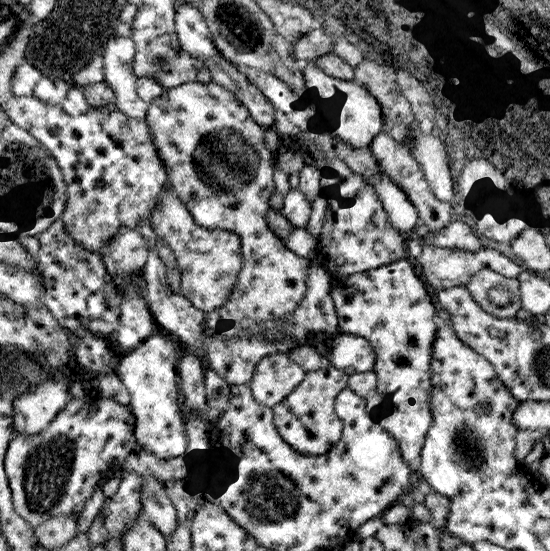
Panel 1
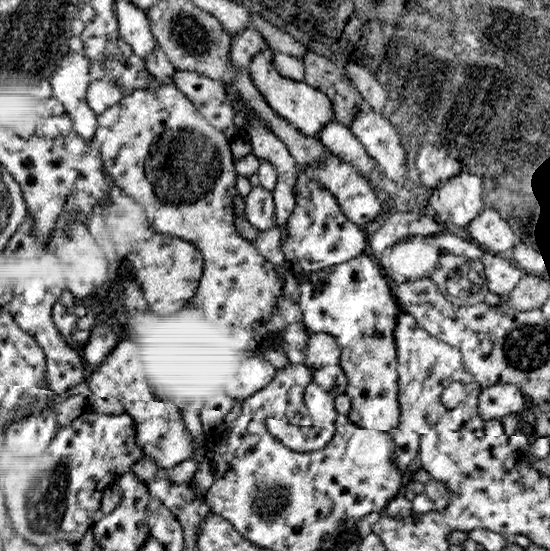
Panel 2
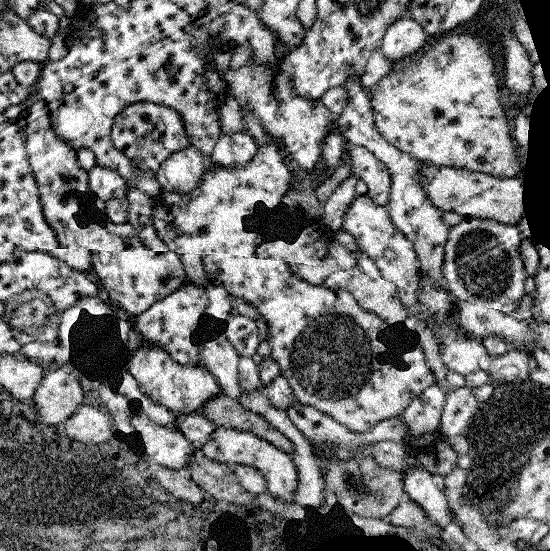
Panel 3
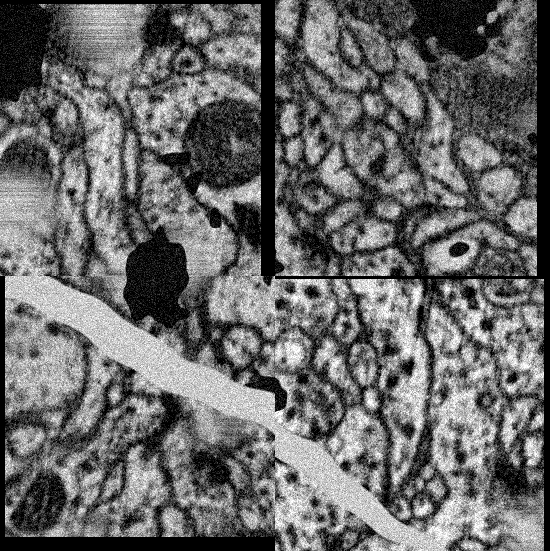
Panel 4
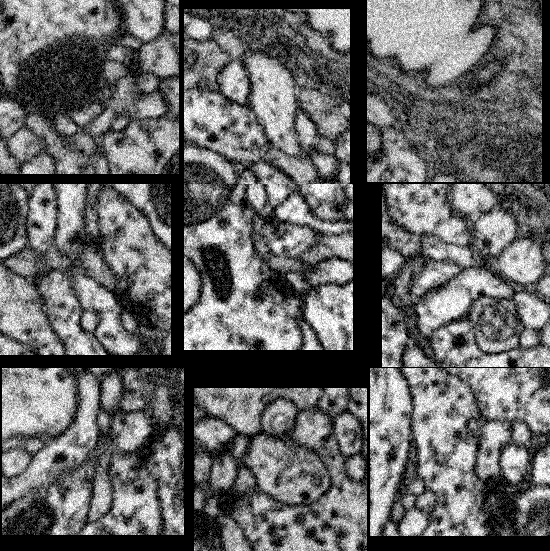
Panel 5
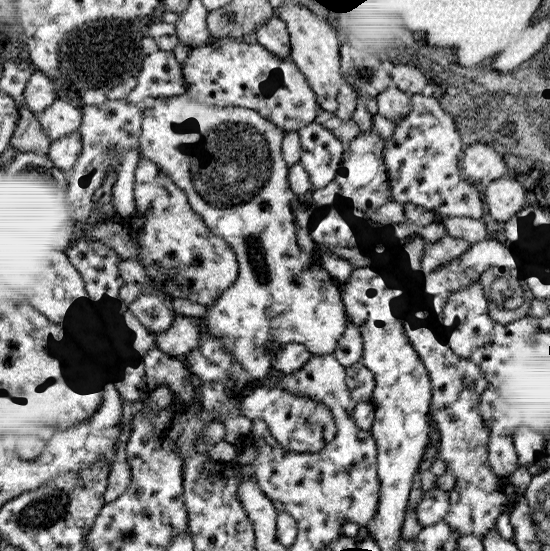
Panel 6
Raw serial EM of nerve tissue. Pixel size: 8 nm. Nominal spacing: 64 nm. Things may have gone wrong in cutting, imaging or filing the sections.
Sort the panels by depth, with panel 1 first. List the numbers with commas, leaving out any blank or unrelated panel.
1, 2, 3, 4, 5, 6

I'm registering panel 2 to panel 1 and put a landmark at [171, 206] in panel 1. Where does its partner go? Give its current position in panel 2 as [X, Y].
[129, 213]

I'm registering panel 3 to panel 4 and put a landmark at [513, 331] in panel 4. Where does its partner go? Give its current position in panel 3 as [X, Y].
[7, 270]

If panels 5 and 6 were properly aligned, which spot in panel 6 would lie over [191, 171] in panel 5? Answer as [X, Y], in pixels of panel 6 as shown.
[234, 128]

